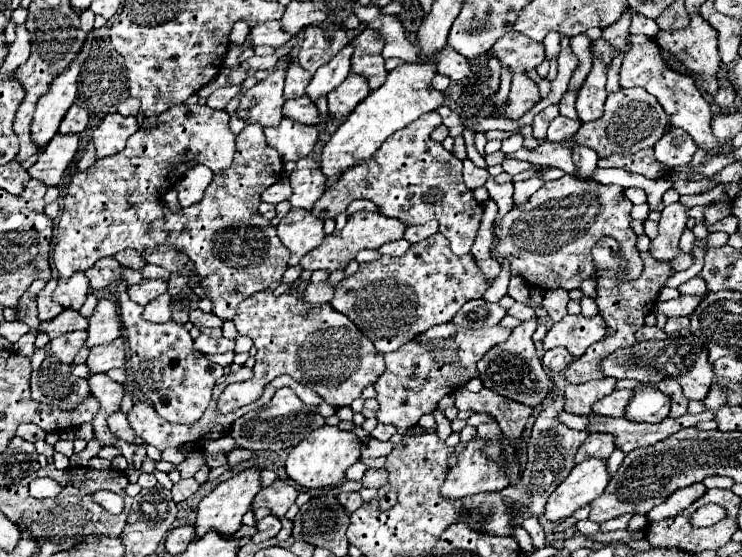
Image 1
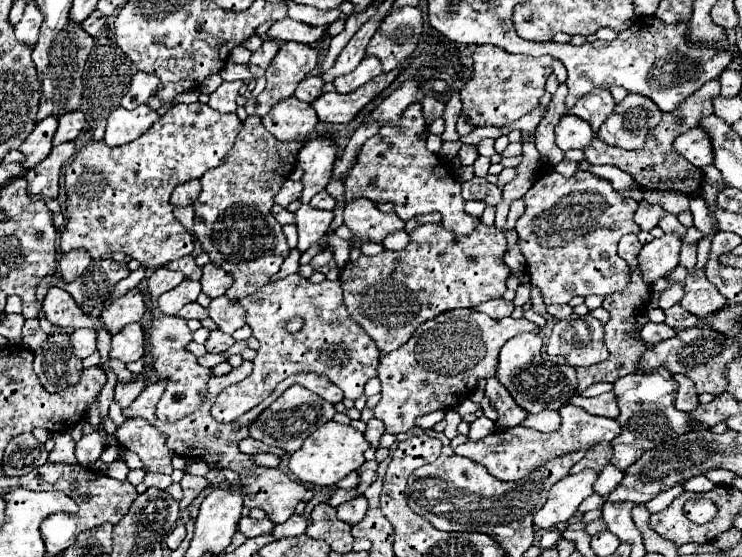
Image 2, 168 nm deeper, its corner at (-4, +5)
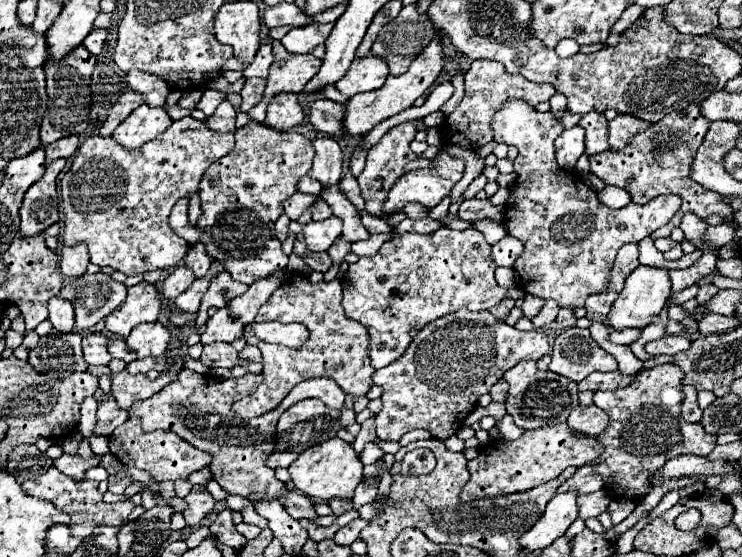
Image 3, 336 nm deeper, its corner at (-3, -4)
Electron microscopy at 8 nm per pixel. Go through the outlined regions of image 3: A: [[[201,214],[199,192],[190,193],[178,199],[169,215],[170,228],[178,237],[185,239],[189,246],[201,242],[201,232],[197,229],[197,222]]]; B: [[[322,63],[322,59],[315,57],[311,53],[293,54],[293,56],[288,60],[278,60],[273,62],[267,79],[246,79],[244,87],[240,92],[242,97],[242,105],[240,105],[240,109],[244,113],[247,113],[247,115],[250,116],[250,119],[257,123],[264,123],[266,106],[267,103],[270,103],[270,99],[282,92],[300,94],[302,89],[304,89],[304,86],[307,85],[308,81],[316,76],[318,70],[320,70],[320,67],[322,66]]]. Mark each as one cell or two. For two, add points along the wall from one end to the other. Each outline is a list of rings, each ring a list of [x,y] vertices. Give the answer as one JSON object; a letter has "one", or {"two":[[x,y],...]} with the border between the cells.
{"A":{"two":[[187,196],[188,221],[196,226]]},"B":{"two":[[267,79],[260,101],[247,113]]}}

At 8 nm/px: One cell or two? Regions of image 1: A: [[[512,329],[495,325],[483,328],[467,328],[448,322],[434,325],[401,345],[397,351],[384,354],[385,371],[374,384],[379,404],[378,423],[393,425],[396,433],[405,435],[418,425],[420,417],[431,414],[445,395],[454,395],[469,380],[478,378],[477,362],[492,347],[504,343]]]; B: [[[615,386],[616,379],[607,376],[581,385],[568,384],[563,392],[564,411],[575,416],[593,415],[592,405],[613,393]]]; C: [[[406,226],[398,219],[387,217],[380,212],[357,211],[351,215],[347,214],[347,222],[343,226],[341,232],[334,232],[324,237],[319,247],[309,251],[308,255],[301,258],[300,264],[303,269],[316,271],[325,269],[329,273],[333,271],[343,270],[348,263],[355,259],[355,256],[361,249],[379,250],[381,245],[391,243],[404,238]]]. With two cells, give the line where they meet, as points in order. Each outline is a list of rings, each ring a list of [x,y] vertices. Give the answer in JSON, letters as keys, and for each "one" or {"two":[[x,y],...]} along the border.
{"A":"one","B":"one","C":"one"}

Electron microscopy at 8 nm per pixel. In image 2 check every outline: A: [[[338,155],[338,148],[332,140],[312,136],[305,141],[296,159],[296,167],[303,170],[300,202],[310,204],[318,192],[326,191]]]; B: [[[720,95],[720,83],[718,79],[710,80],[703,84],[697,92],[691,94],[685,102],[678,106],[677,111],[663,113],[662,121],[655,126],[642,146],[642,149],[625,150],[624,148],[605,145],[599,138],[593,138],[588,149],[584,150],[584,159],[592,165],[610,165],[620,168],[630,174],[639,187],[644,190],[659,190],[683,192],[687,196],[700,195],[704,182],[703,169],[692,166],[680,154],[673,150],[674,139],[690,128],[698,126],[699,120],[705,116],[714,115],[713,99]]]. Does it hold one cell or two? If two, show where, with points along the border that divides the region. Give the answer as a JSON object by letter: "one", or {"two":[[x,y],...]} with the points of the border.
{"A":"one","B":"one"}

